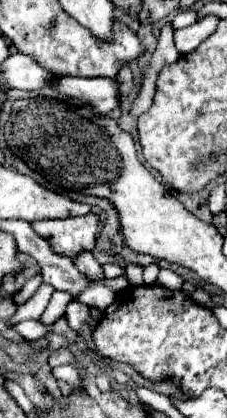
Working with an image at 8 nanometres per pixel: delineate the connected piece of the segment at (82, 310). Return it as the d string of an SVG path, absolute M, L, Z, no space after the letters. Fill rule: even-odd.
M71 300L71 302L67 304L65 318L67 318L67 322L69 322L69 326L71 326L73 330L79 330L81 326L87 326L87 324L89 324L91 312L89 312L89 308L87 308L85 304L81 304L81 302L77 302L77 300Z

